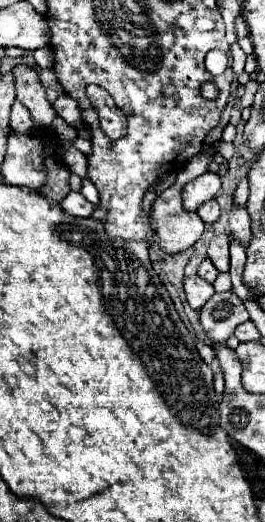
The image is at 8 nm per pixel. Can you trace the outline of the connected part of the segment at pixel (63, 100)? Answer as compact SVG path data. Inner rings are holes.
M61 94L55 102L53 102L55 112L69 124L69 126L79 126L81 124L81 116L79 116L79 104L75 100L71 100L69 96Z

